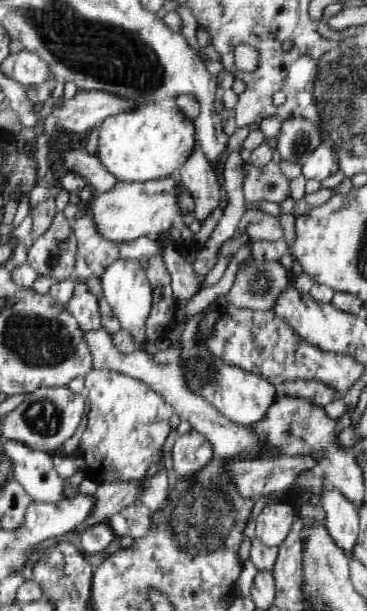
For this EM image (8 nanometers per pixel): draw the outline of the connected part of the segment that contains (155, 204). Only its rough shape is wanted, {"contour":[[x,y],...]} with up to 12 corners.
{"contour":[[180,177],[117,180],[93,198],[114,242],[169,232],[191,239],[177,206]]}

